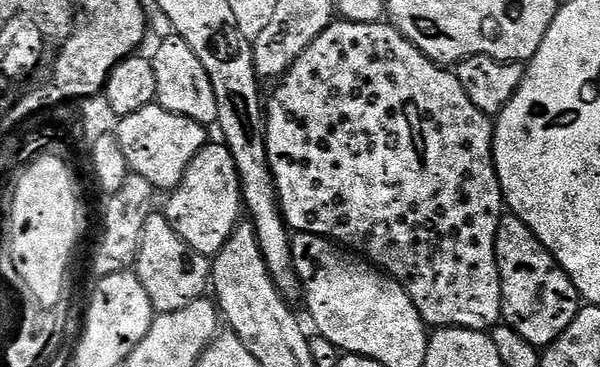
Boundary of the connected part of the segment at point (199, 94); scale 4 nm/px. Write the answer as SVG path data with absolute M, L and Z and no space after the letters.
M168 34L161 40L164 41L157 46L156 53L151 53L150 56L156 79L156 100L160 107L205 126L215 125L218 102L214 102L214 86L210 86L210 78L202 62L198 62L194 50L186 46L181 36Z

